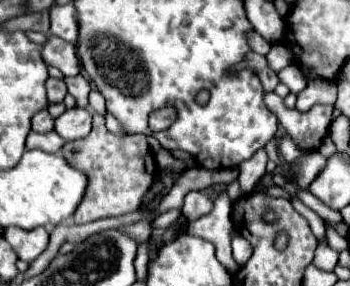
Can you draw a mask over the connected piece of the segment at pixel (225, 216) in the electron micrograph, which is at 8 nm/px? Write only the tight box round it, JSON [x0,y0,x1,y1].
[188,193,238,269]

